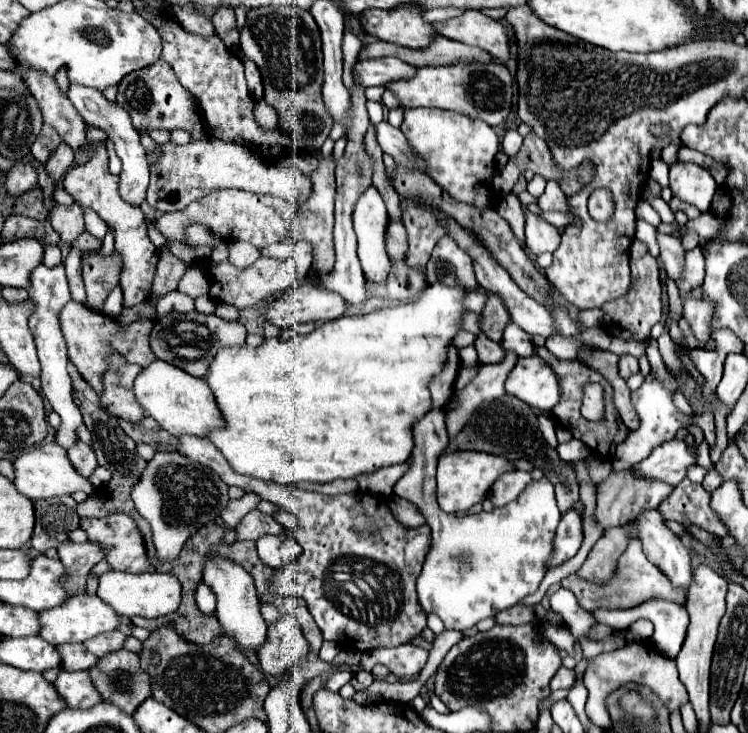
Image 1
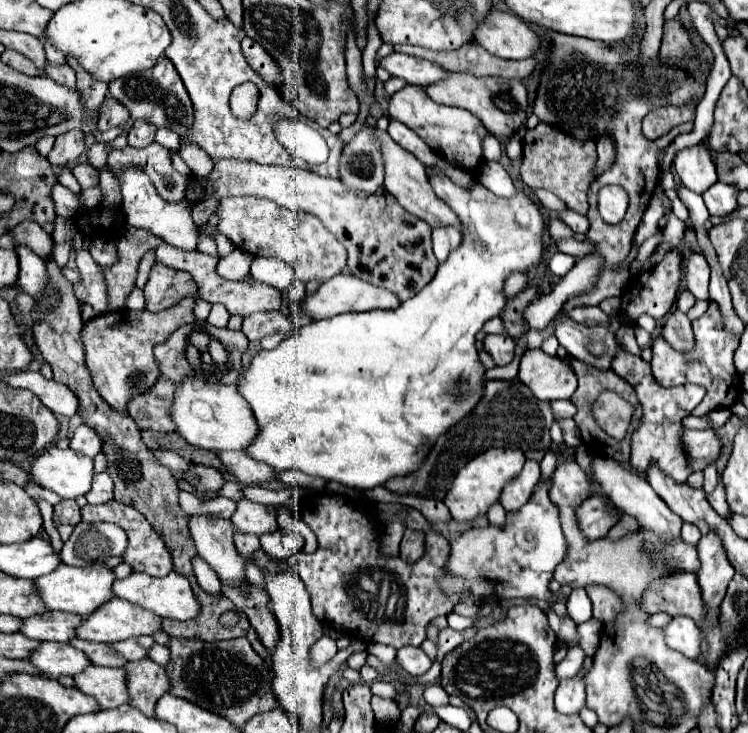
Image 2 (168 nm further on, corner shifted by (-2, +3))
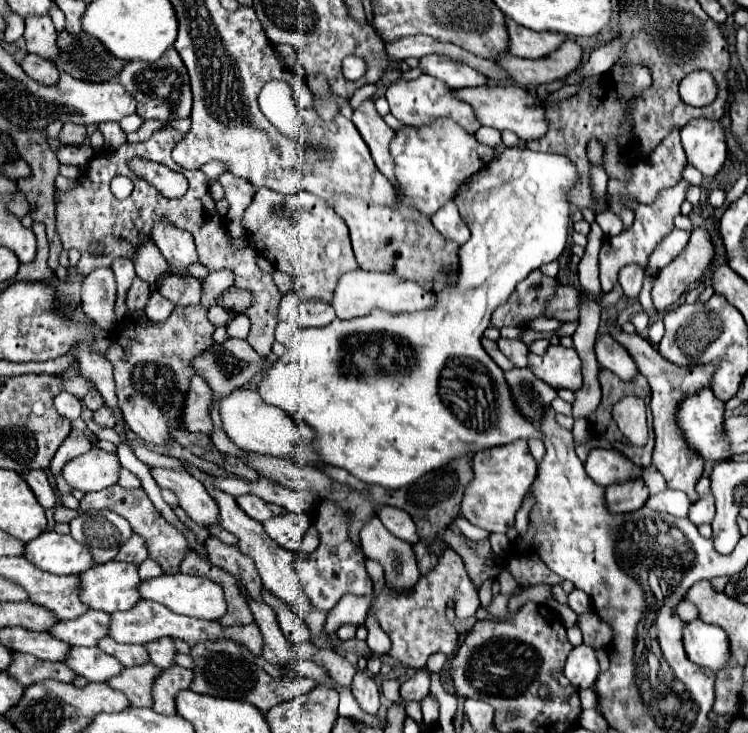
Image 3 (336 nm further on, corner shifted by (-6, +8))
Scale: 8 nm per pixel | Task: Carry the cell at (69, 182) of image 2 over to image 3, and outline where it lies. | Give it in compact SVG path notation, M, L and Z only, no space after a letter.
M88 143L66 145L66 147L60 147L58 151L58 161L64 165L72 165L72 167L82 167L82 163L88 163L92 157L94 157L94 151Z

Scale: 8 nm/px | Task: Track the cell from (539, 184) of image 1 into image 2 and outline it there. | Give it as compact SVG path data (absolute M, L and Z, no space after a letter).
M538 189L535 191L535 195L538 198L540 204L547 209L556 212L567 209L566 204L562 200L547 190Z

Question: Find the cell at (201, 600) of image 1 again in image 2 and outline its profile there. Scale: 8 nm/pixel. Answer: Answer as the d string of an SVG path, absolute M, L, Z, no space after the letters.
M194 556L194 558L192 558L192 568L194 568L194 574L196 574L198 584L200 584L206 592L210 592L210 594L220 594L220 578L218 578L218 574L216 574L206 562L202 562L200 556Z

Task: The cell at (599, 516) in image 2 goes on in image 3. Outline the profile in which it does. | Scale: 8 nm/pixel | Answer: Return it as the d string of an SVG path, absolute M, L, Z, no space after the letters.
M642 479L628 481L628 483L616 483L606 487L606 507L610 513L630 513L644 505L648 499L648 489Z

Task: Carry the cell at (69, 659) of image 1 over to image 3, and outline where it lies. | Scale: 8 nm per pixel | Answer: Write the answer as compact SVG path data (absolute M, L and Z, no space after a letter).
M104 637L104 639L100 639L98 647L104 653L116 657L124 667L134 667L134 665L148 663L148 653L142 645L124 645L124 643L118 643L110 637Z

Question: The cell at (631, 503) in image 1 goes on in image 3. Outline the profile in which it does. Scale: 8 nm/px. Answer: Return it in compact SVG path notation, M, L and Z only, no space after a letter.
M710 387L700 389L700 393L692 393L686 395L676 409L676 425L686 441L686 445L690 445L690 449L694 453L698 453L704 461L722 461L722 459L730 459L732 451L724 439L722 433L722 421L724 421L724 403L720 403Z

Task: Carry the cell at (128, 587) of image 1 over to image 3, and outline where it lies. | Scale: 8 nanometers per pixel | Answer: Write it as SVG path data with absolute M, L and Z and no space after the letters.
M176 573L176 575L160 575L160 577L152 577L146 579L138 585L138 593L144 599L156 601L166 605L168 609L172 609L174 613L180 615L188 615L188 617L198 617L198 619L218 619L226 613L226 601L224 601L224 593L222 587L216 585L214 581L206 579L206 577L196 577L196 575L184 575L184 573Z

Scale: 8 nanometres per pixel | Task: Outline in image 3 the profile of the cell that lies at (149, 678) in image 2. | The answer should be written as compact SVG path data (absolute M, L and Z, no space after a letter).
M172 665L160 673L156 685L152 685L152 709L162 715L174 715L174 695L188 689L192 681L192 671L180 665Z

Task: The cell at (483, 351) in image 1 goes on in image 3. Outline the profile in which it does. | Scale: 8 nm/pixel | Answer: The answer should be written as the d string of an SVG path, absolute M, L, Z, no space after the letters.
M498 339L500 351L514 363L514 367L528 367L528 347L520 339Z

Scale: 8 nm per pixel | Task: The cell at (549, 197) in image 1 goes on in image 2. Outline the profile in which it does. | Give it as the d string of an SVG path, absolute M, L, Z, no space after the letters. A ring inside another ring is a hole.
M567 209L561 212L559 217L563 222L566 222L575 233L585 234L590 228L587 216L578 214L573 210ZM566 216L568 216L568 220L566 220Z

